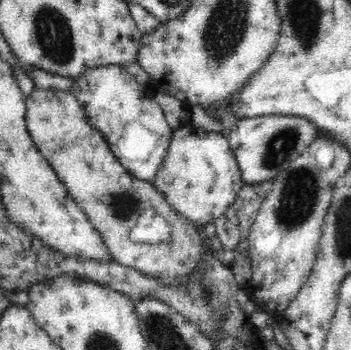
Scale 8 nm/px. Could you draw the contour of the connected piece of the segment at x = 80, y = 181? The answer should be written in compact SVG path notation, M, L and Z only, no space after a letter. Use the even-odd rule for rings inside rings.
M35 87L35 91L26 96L26 126L33 144L101 234L113 260L153 276L163 284L182 282L198 268L206 242L201 227L177 213L151 181L128 173L103 134L93 129L82 105L70 91ZM149 207L171 225L169 241L159 239L157 235L133 235L139 217Z

